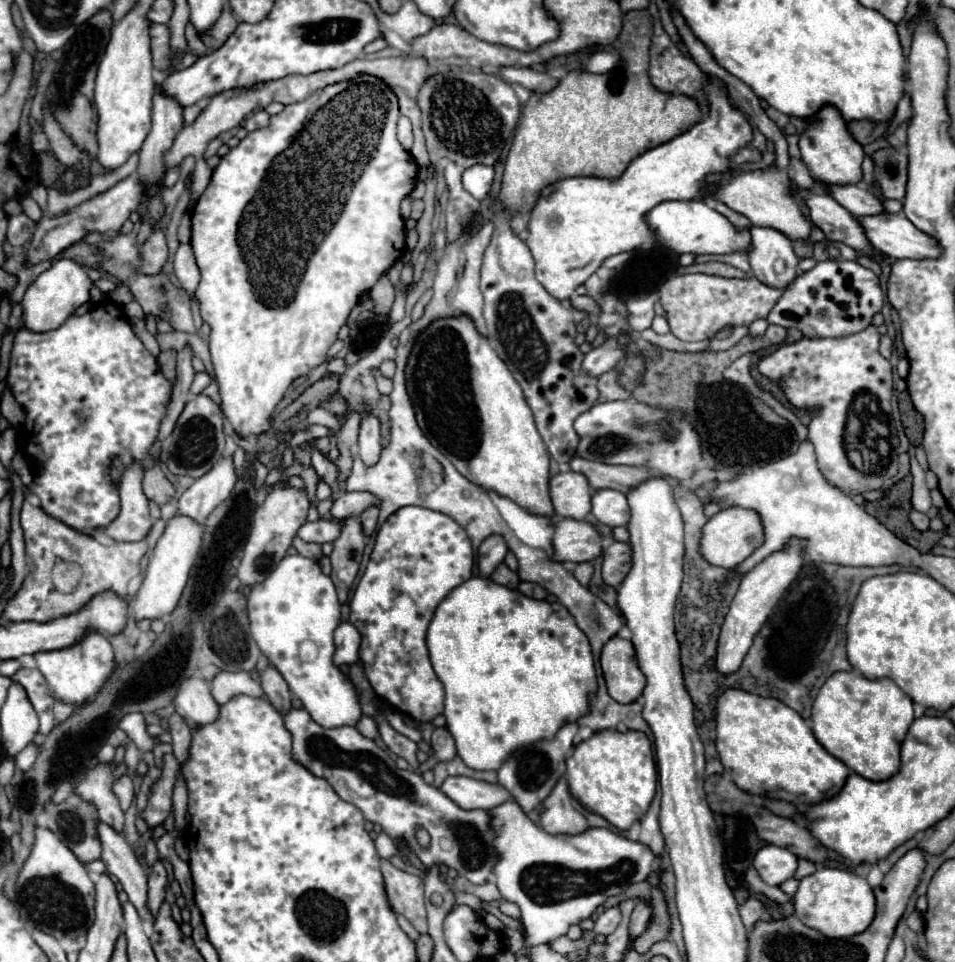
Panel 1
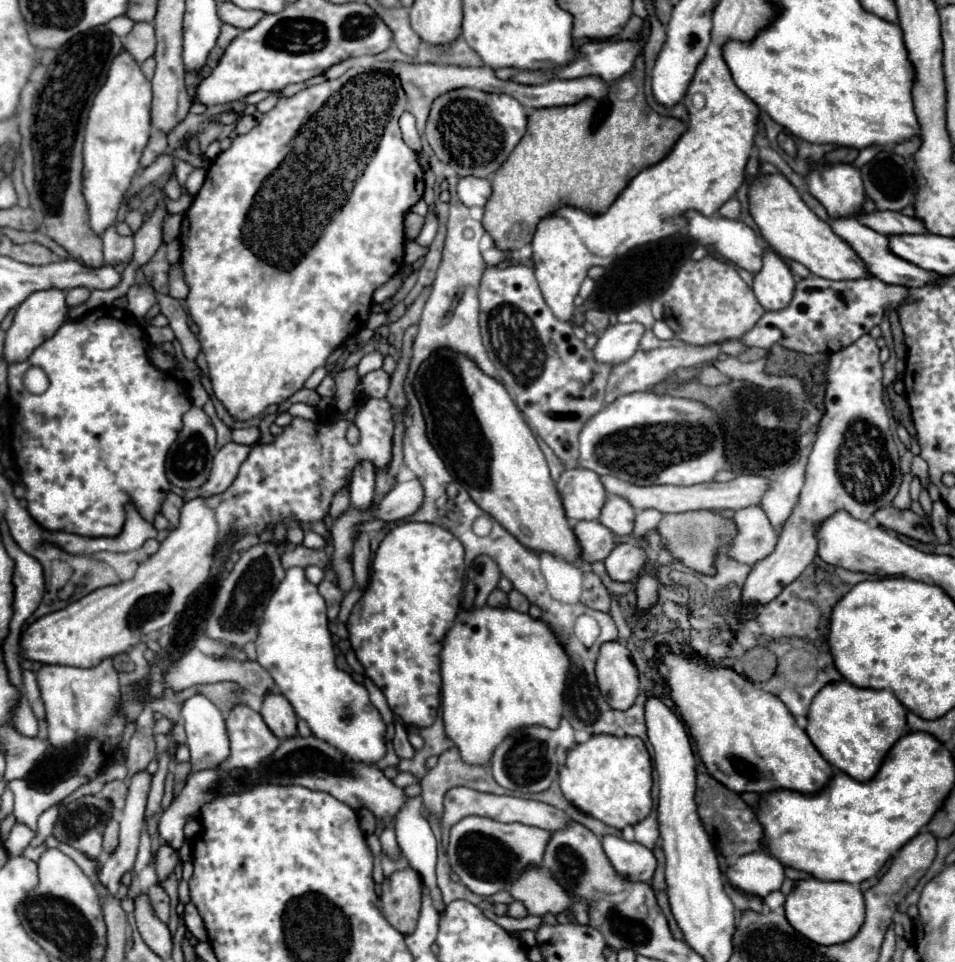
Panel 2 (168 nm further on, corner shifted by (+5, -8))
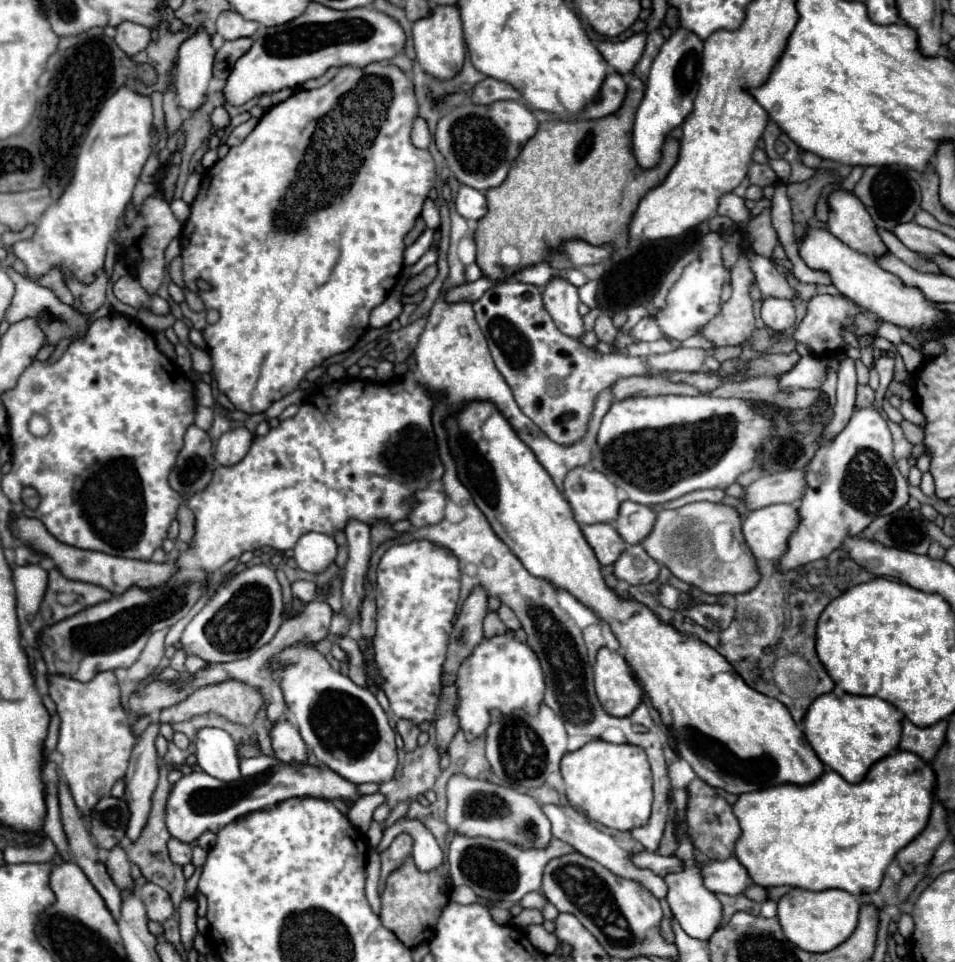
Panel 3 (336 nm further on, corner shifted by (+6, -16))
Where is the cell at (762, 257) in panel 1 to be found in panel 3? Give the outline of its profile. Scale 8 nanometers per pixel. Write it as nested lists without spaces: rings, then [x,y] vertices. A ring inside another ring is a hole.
[[[767,298],[761,306],[761,318],[767,328],[775,332],[785,332],[795,326],[795,308],[789,300]]]

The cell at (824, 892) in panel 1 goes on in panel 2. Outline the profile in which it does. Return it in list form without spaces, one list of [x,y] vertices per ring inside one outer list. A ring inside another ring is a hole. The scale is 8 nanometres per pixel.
[[[818,878],[798,880],[794,890],[788,894],[784,908],[786,908],[786,918],[792,924],[792,928],[796,928],[808,940],[812,940],[816,944],[824,944],[824,946],[842,944],[844,940],[852,940],[852,936],[856,936],[856,932],[860,932],[860,928],[864,924],[862,890],[856,884],[848,884],[848,882],[826,882],[826,880],[818,880]]]

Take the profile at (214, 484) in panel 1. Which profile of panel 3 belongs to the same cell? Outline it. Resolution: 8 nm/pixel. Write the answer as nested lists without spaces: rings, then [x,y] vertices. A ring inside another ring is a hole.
[[[231,428],[229,432],[221,434],[217,446],[215,446],[215,460],[221,466],[233,466],[237,464],[247,452],[253,442],[253,434],[247,428]]]

